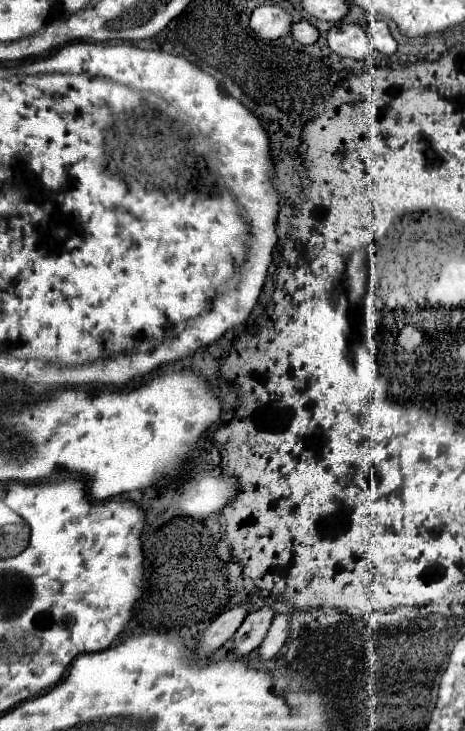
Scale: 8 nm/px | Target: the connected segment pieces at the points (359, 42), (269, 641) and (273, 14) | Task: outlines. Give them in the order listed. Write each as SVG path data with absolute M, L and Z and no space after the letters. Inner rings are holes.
M351 23L333 25L327 33L327 45L339 57L349 59L365 59L373 51L367 31L361 25Z
M277 615L271 623L271 629L265 637L265 641L259 647L259 655L261 659L271 659L285 643L287 639L287 627L289 627L289 619L285 615Z
M263 5L253 11L249 27L261 39L279 39L283 35L289 35L291 23L293 19L285 9L277 5Z

